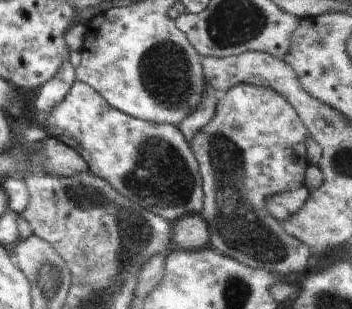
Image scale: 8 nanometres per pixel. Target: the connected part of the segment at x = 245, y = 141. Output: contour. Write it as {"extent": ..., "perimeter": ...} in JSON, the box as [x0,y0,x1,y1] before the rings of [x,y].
{"extent":[190,83,313,279],"perimeter":[[[240,83],[232,87],[230,90],[219,94],[215,108],[215,115],[211,118],[211,121],[205,126],[205,128],[199,130],[198,134],[190,140],[192,152],[194,153],[199,166],[199,173],[202,177],[204,191],[204,202],[200,215],[208,223],[211,234],[209,247],[214,252],[225,257],[233,258],[234,260],[255,269],[262,269],[286,275],[287,278],[288,276],[292,276],[294,279],[299,279],[309,270],[308,258],[313,254],[313,251],[307,244],[290,236],[284,230],[284,227],[279,224],[280,220],[269,213],[269,210],[265,206],[265,200],[267,197],[272,197],[276,194],[299,189],[305,184],[306,167],[310,164],[309,156],[307,155],[307,141],[310,140],[310,131],[304,126],[304,123],[300,120],[300,117],[296,114],[294,108],[290,106],[290,103],[285,98],[276,94],[272,89],[265,89],[258,85],[249,85],[248,83]]]}

